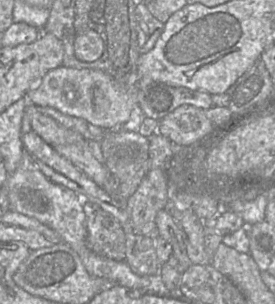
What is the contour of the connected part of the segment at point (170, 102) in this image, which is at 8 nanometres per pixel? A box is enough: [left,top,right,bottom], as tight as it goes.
[138,82,213,121]

